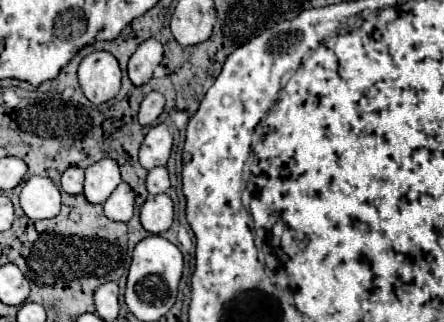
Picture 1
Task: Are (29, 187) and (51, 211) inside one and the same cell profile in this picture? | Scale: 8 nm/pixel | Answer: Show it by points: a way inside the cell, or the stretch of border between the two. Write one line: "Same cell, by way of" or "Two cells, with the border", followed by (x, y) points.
Same cell, by way of (41, 199)

